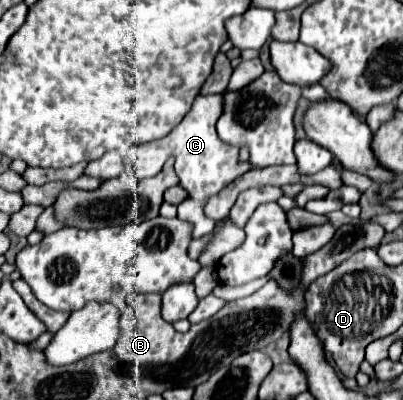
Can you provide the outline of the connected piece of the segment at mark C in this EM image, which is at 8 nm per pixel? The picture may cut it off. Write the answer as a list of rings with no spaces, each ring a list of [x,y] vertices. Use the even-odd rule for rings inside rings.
[[[213,94],[213,96],[197,96],[193,102],[191,112],[183,118],[183,122],[165,138],[157,142],[149,142],[145,146],[139,146],[135,154],[125,156],[125,172],[133,174],[135,178],[149,178],[161,172],[163,164],[173,158],[175,160],[175,172],[179,176],[179,184],[187,190],[189,197],[177,207],[177,217],[182,220],[189,220],[197,224],[197,234],[193,238],[201,238],[209,234],[215,226],[215,220],[205,216],[205,202],[213,194],[219,194],[229,182],[233,182],[237,176],[247,172],[251,168],[249,162],[239,162],[239,150],[235,146],[227,146],[219,140],[215,132],[215,124],[221,116],[223,110],[223,96]],[[149,152],[149,154],[147,154]]]

